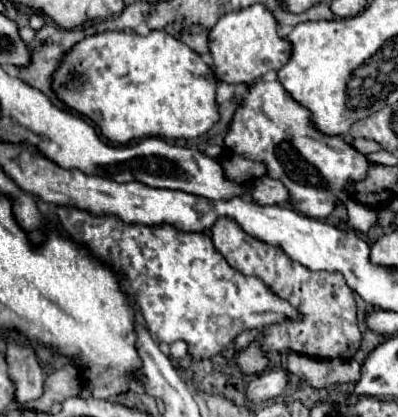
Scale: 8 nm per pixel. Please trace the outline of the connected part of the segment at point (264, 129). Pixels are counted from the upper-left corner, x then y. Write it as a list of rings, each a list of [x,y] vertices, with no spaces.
[[[257,79],[249,87],[247,97],[239,103],[239,109],[233,115],[225,135],[225,147],[231,153],[235,151],[243,157],[265,163],[269,177],[285,183],[293,205],[301,213],[317,219],[325,219],[335,209],[335,199],[347,201],[345,181],[363,179],[371,167],[365,155],[355,151],[343,141],[343,137],[327,137],[319,133],[309,123],[309,111],[293,101],[279,81]]]

